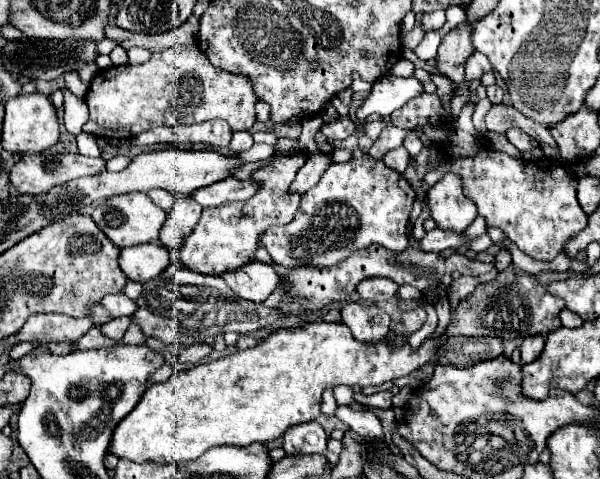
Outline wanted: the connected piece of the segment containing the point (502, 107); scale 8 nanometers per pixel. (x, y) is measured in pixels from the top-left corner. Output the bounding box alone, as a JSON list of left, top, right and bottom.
[486,104,556,158]

